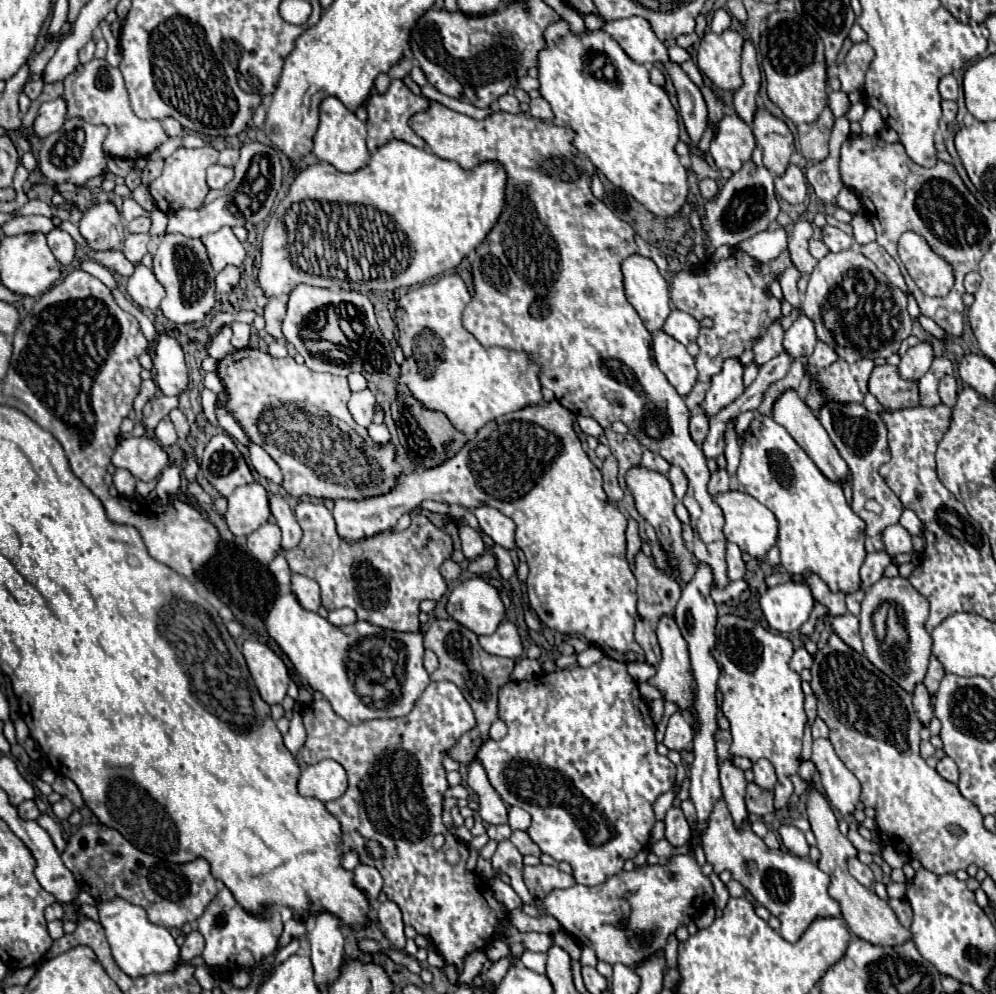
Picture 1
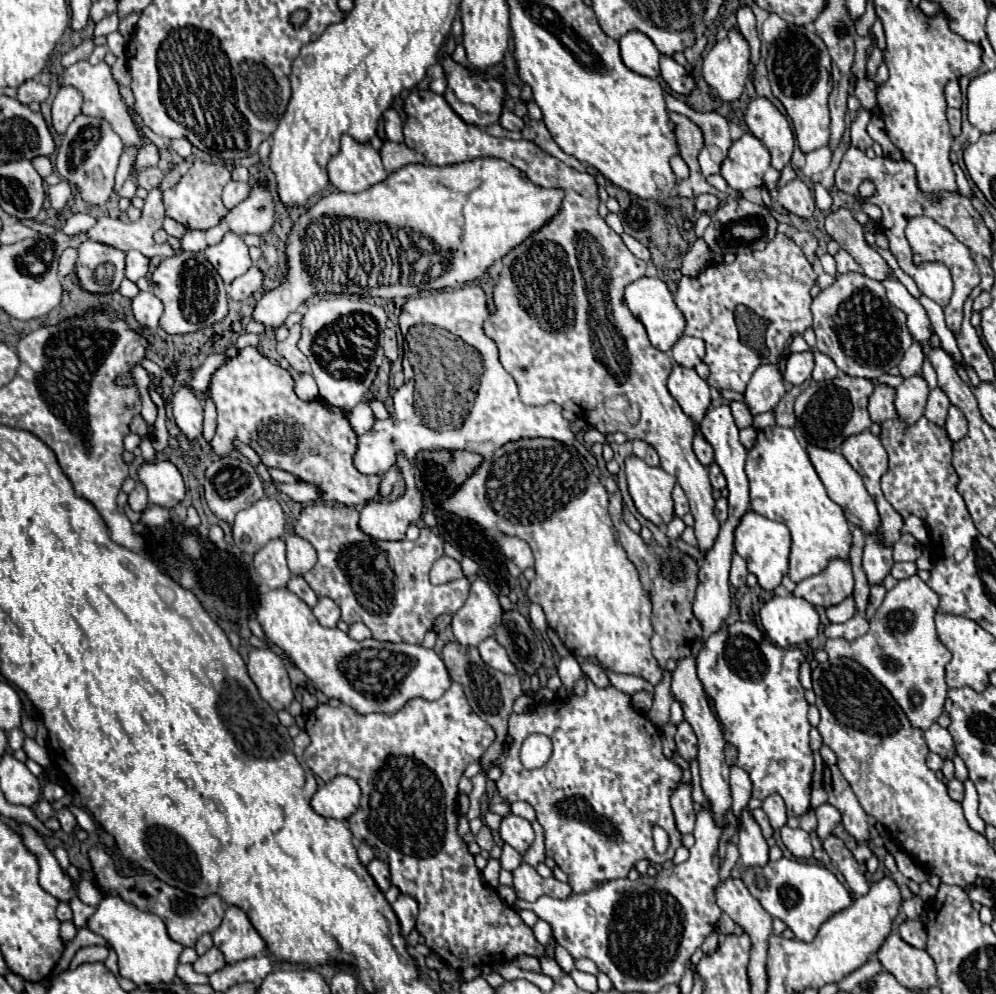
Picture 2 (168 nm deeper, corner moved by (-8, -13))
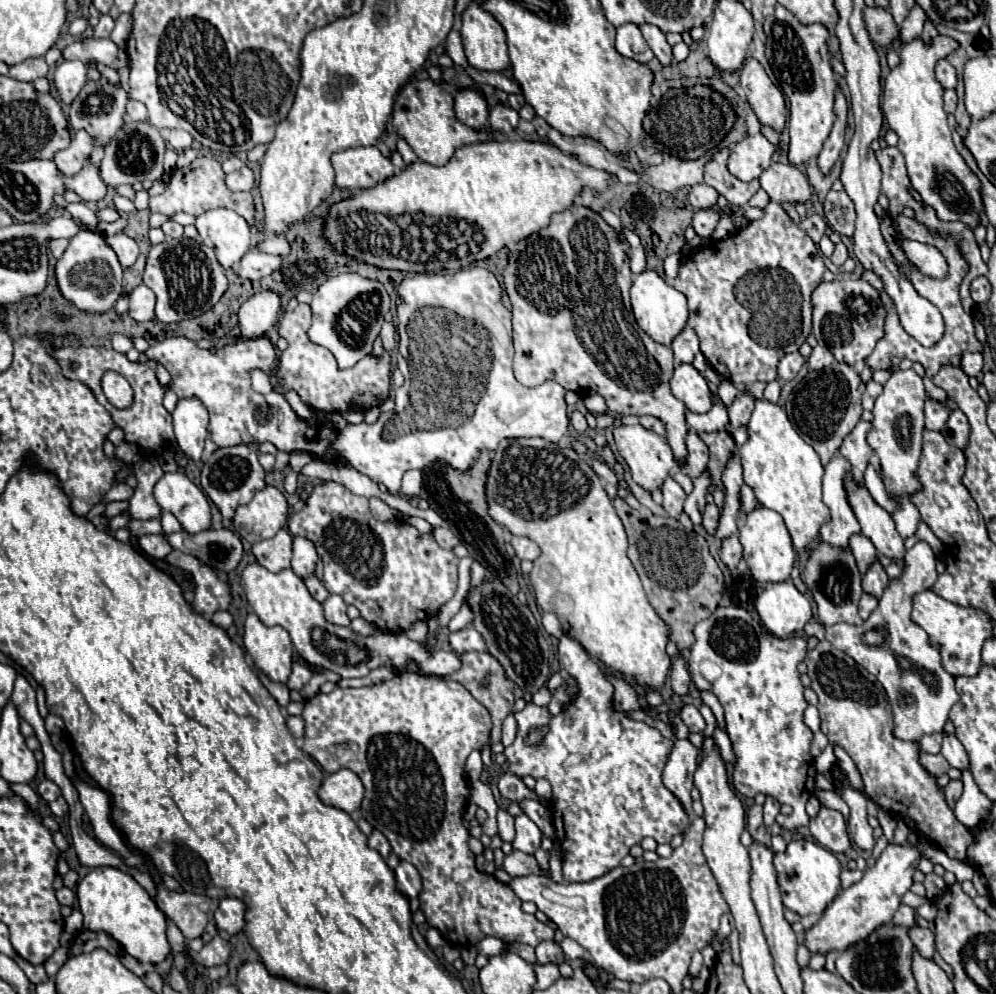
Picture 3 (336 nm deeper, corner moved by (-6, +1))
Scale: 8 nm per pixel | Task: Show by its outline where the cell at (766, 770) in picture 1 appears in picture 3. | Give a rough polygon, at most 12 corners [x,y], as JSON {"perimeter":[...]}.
{"perimeter":[[766,798],[764,824],[770,828],[780,814],[780,804]]}

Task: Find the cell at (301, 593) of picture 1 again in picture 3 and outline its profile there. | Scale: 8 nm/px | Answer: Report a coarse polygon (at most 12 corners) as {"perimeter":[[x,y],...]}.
{"perimeter":[[332,594],[324,602],[324,616],[338,626],[350,626],[346,604]]}

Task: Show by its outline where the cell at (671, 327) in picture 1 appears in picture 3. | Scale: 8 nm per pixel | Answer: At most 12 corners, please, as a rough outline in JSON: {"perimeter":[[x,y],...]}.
{"perimeter":[[684,328],[672,342],[674,362],[692,364],[698,336]]}

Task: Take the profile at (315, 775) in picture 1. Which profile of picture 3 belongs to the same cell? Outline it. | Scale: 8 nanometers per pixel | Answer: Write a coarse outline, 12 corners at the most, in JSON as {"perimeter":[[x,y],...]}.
{"perimeter":[[344,768],[324,778],[318,796],[326,806],[352,814],[364,786]]}

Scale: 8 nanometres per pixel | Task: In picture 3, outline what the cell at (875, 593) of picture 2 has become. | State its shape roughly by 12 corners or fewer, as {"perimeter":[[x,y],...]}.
{"perimeter":[[864,594],[858,610],[860,618],[866,620],[878,606],[878,600]]}

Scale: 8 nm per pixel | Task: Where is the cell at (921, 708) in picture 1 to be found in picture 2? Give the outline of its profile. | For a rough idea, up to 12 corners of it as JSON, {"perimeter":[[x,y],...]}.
{"perimeter":[[934,722],[924,738],[930,752],[954,756],[954,742],[946,728]]}

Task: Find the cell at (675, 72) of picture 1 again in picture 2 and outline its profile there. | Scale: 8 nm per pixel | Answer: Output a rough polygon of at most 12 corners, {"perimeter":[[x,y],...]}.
{"perimeter":[[670,56],[660,58],[662,78],[672,92],[692,94],[694,80]]}

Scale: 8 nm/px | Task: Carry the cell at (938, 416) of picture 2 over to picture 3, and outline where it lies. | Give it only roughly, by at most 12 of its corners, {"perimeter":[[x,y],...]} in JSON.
{"perimeter":[[928,400],[926,428],[942,430],[950,412],[942,402]]}

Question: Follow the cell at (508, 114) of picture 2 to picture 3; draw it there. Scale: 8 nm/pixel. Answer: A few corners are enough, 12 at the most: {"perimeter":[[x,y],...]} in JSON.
{"perimeter":[[508,104],[490,110],[490,130],[510,134],[516,130],[518,112]]}

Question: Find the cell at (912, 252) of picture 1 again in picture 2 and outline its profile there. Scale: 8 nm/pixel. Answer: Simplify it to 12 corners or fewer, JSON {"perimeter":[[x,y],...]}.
{"perimeter":[[912,218],[906,238],[916,264],[942,262],[954,294],[946,326],[960,330],[962,306],[980,282],[970,250],[932,218]]}

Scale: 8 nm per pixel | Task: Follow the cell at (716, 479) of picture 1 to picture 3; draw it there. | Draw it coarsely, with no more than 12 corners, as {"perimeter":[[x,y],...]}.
{"perimeter":[[706,506],[702,526],[708,534],[718,528],[718,508]]}

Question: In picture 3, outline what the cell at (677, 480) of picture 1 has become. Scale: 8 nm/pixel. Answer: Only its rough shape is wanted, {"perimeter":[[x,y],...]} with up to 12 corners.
{"perimeter":[[668,476],[662,484],[662,500],[668,516],[678,518],[686,492]]}

